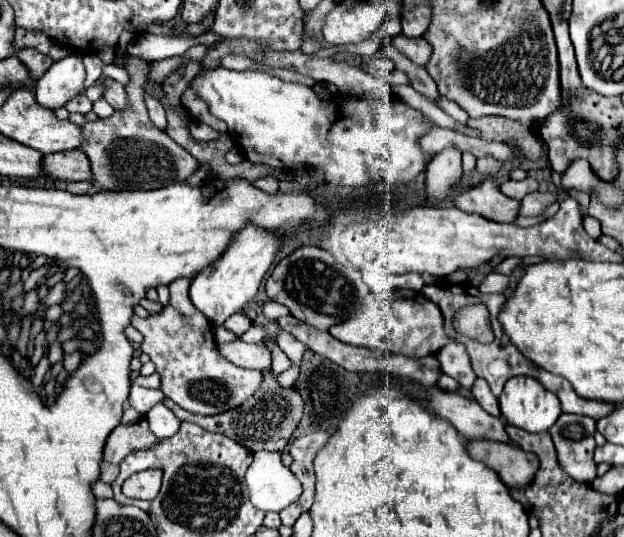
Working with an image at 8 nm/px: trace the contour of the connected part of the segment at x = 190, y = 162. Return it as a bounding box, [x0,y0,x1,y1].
[82,56,200,190]

